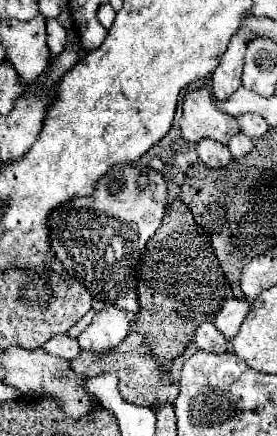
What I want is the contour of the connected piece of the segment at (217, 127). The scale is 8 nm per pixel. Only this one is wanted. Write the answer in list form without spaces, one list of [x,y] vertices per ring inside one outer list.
[[[203,86],[193,90],[183,100],[181,136],[187,142],[199,142],[203,138],[227,144],[231,136],[239,134],[239,124],[231,114],[223,114],[215,108],[209,90]]]

